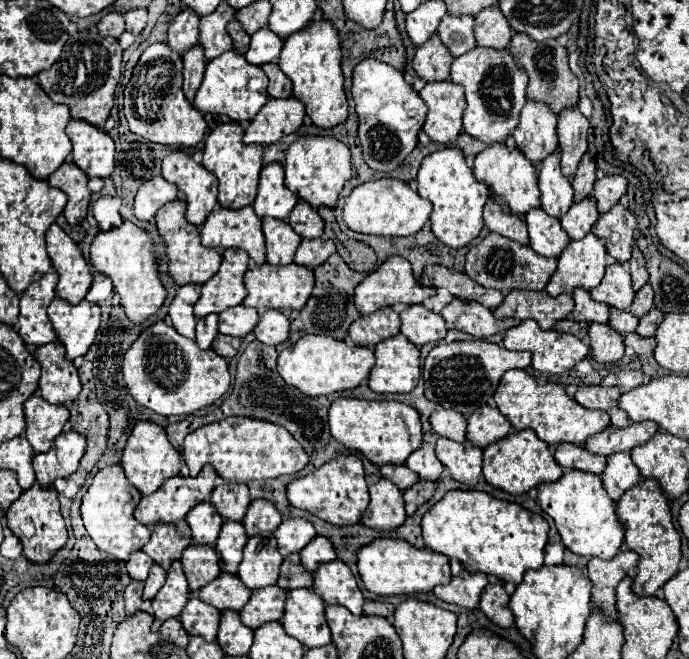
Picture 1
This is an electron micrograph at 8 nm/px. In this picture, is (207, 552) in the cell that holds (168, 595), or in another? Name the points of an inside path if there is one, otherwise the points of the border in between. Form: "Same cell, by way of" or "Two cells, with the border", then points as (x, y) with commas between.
Two cells, with the border (181, 559), (181, 562), (183, 563), (183, 570), (185, 571), (187, 582), (189, 583), (189, 590), (191, 590), (193, 594)

